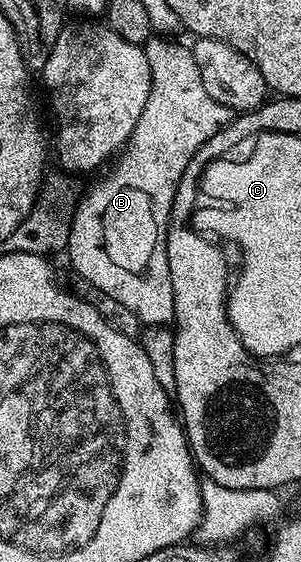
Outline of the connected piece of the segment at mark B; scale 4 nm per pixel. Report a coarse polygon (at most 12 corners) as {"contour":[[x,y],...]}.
{"contour":[[143,44],[146,109],[75,204],[80,279],[141,324],[176,317],[176,190],[234,118],[191,46]]}

